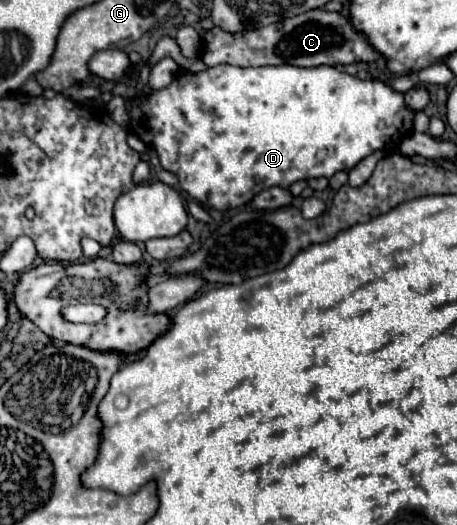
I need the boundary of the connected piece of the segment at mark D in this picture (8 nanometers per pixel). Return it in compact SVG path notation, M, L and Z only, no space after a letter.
M216 65L216 67L208 67L206 71L198 71L198 73L176 73L174 81L158 91L148 91L142 93L138 97L130 97L126 99L126 109L128 109L128 117L130 117L130 131L134 135L138 135L144 143L146 143L146 129L150 133L150 143L156 149L158 157L160 157L160 165L178 175L180 187L194 197L204 209L216 209L216 211L226 211L226 209L234 209L234 207L242 207L246 205L256 193L260 193L262 189L268 187L284 187L288 189L292 183L302 181L302 179L312 179L312 177L332 177L338 171L350 171L354 165L358 165L358 161L362 161L364 157L368 157L370 153L384 149L384 147L392 147L398 145L402 137L406 137L412 131L412 121L414 121L414 111L410 111L404 105L404 97L396 91L392 91L384 81L362 81L358 77L352 77L344 71L338 71L336 67L328 67L328 65L320 65L320 67L302 68L294 67L294 65L278 65L264 67L234 67L234 65Z

